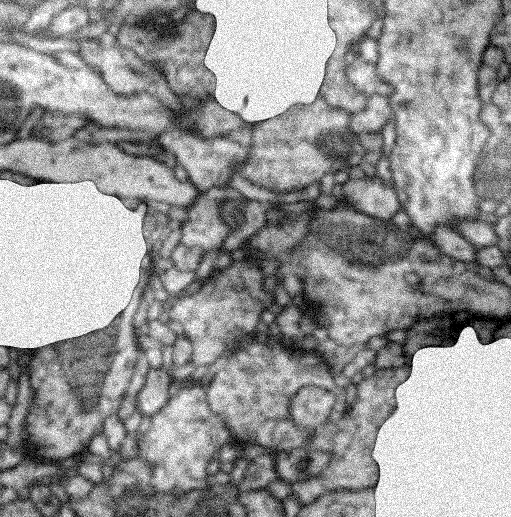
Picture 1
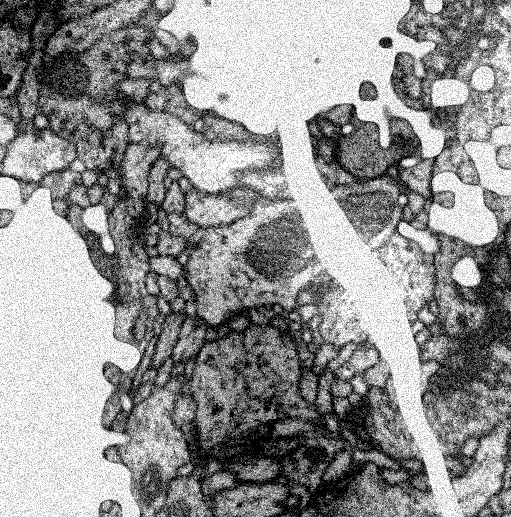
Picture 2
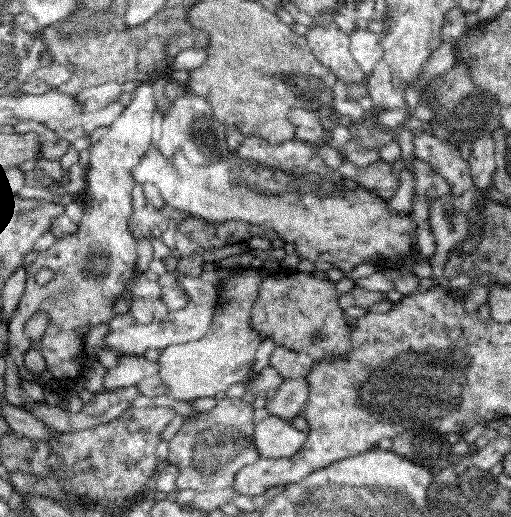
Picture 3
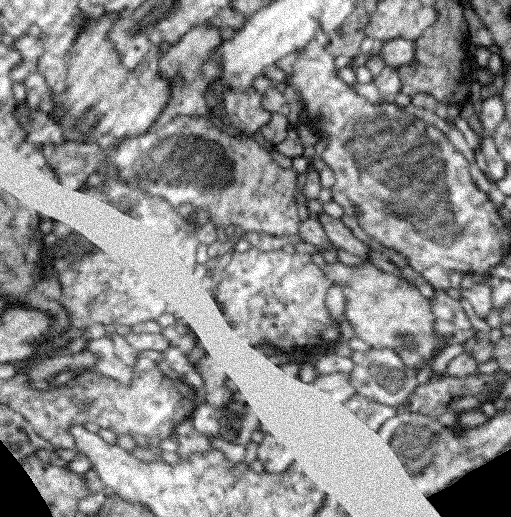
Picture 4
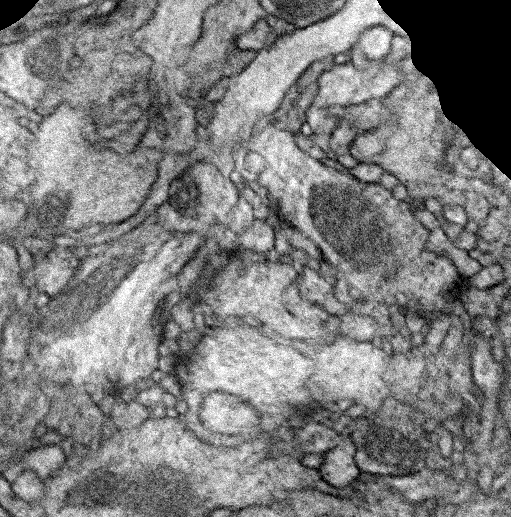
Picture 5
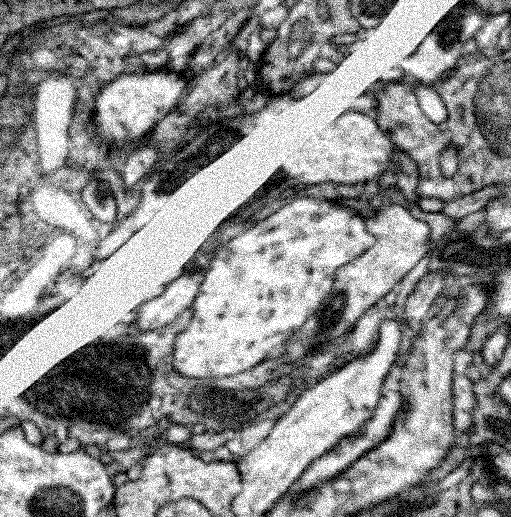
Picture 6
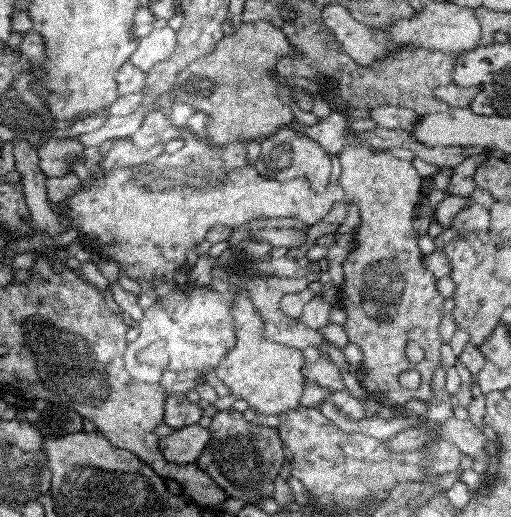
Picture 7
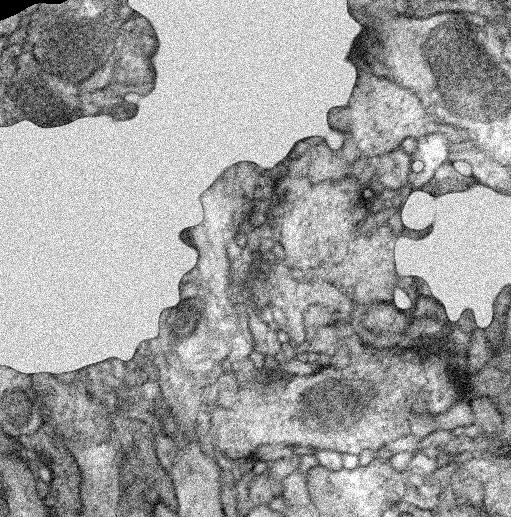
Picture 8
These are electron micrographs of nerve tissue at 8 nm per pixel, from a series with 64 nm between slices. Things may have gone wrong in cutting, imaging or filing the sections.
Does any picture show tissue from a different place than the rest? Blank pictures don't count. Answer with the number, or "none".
6

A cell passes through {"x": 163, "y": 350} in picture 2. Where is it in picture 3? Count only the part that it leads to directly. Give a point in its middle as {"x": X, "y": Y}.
{"x": 133, "y": 371}

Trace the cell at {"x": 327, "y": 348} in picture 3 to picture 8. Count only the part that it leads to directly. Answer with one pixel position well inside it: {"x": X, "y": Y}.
{"x": 317, "y": 223}

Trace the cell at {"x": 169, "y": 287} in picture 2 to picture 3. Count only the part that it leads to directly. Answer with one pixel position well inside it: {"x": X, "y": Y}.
{"x": 144, "y": 311}

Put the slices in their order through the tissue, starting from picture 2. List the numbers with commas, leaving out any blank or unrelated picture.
2, 4, 1, 5, 8, 7, 3

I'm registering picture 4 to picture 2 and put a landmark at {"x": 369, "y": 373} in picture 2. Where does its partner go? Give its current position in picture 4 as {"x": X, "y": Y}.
{"x": 142, "y": 357}

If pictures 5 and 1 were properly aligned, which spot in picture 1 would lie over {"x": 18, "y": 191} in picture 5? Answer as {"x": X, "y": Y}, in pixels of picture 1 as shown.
{"x": 344, "y": 110}

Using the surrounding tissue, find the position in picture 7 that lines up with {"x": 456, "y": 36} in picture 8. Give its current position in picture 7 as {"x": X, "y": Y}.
{"x": 75, "y": 500}

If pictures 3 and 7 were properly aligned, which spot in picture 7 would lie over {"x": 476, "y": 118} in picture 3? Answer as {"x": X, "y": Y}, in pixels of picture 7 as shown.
{"x": 23, "y": 120}

